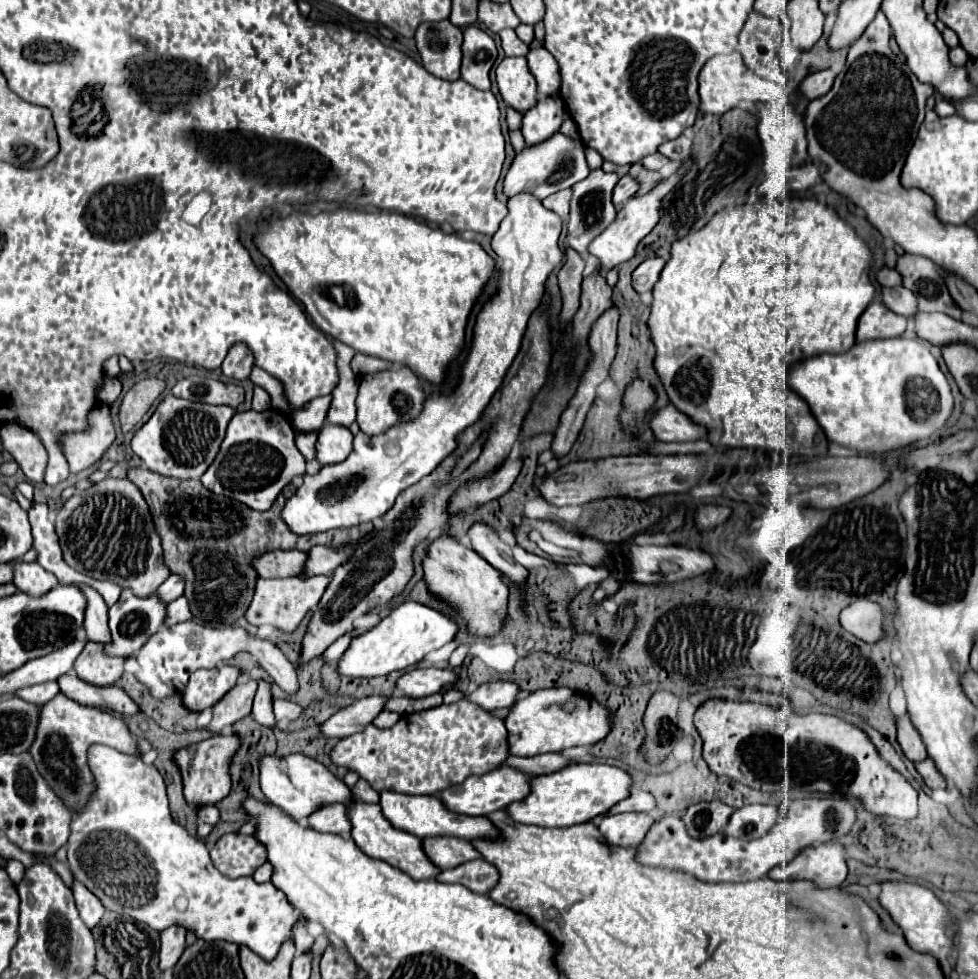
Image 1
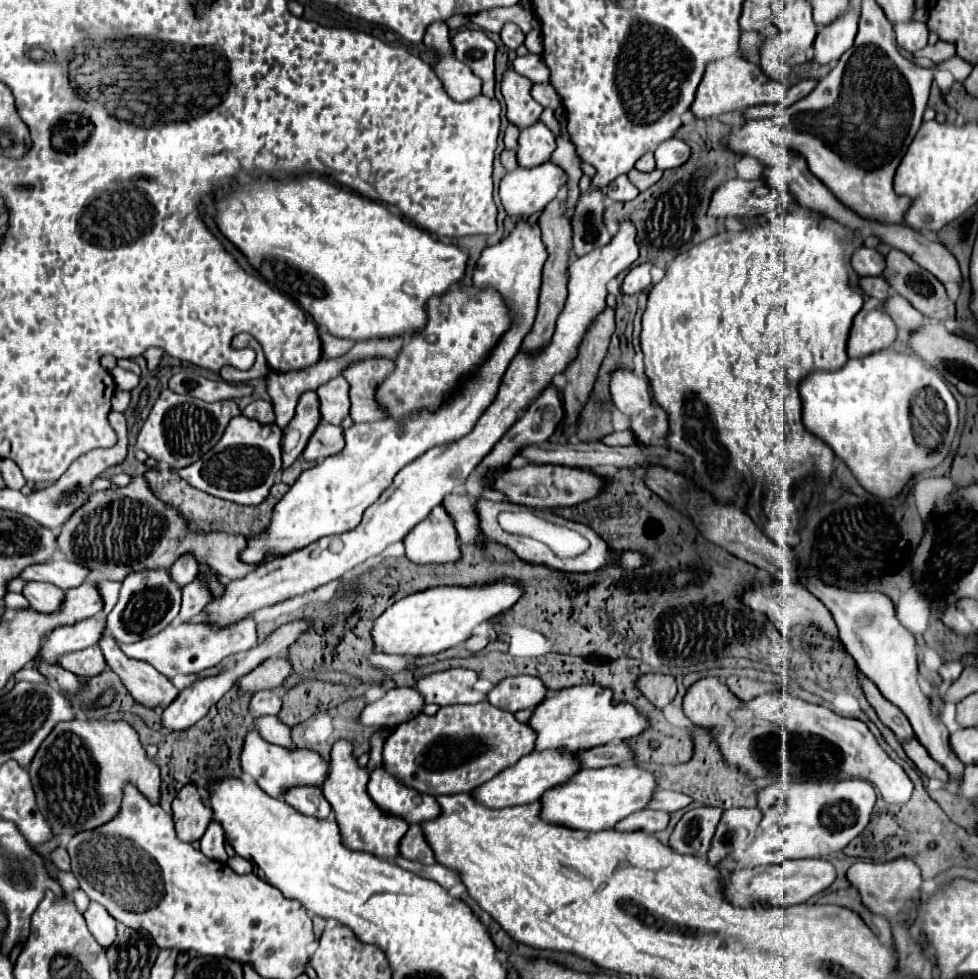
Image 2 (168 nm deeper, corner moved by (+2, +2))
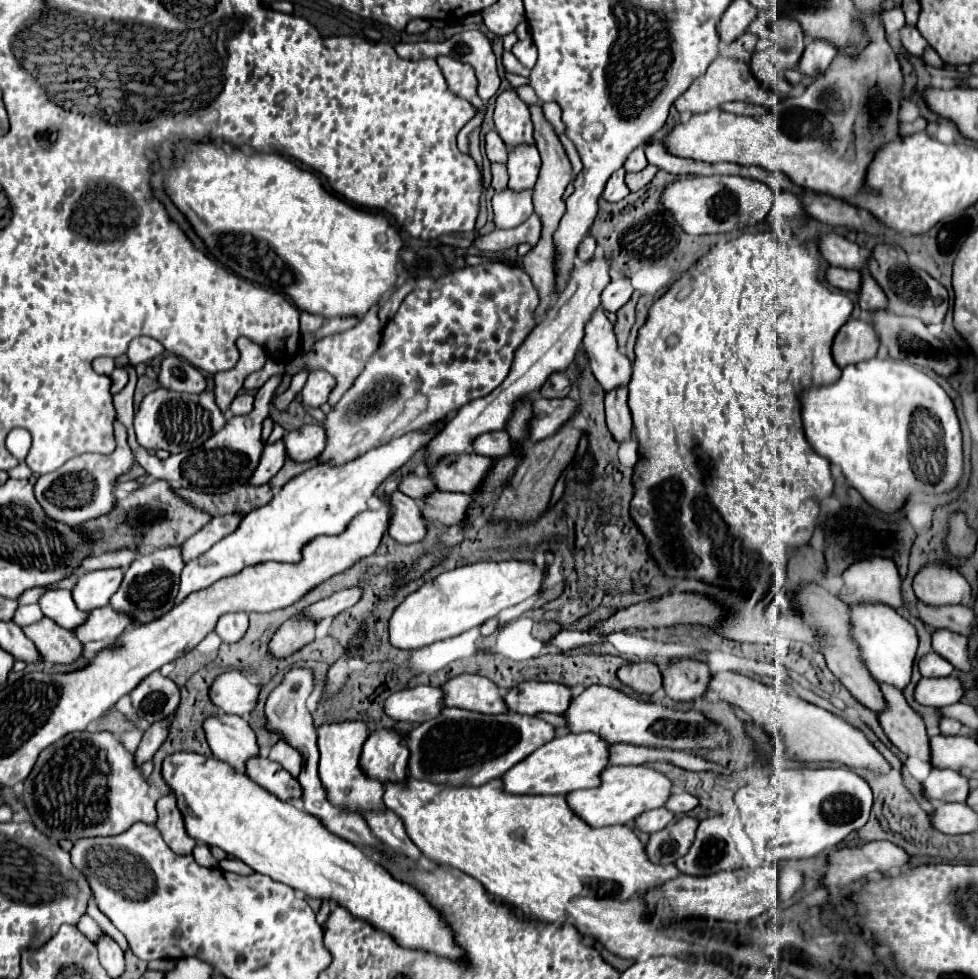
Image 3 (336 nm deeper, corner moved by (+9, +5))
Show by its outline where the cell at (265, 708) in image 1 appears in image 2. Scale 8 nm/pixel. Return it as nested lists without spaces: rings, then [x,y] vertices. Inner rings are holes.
[[[262,717],[258,719],[258,733],[274,743],[274,745],[282,745],[282,747],[294,747],[290,741],[290,727],[284,725],[278,717]]]

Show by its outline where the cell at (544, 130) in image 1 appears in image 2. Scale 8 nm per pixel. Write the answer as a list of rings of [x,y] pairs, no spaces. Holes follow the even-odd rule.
[[[534,123],[534,127],[526,127],[520,131],[518,141],[518,163],[522,167],[534,167],[550,159],[556,149],[554,133],[542,123]]]

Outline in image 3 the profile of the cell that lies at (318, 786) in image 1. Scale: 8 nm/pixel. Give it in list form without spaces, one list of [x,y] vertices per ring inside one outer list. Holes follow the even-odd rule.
[[[219,712],[217,716],[207,718],[203,728],[207,742],[215,752],[213,756],[231,764],[237,772],[245,772],[243,764],[259,754],[255,732],[239,716]]]

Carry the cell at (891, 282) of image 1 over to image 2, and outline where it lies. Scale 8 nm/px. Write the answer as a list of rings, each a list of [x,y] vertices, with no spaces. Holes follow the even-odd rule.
[[[862,247],[852,255],[852,267],[862,277],[882,275],[882,271],[886,269],[886,259],[876,249]]]

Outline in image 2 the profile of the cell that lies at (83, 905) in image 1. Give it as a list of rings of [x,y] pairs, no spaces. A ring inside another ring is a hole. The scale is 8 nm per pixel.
[[[90,901],[88,909],[84,911],[84,919],[88,925],[88,931],[92,933],[92,937],[102,945],[108,947],[114,941],[114,933],[116,933],[116,921],[110,917],[110,913],[100,905]]]

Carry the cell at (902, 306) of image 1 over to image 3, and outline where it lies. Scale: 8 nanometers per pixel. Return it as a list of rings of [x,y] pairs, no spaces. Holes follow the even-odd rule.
[[[829,266],[827,268],[827,274],[825,274],[827,282],[839,290],[845,290],[845,292],[857,292],[859,286],[861,286],[861,274],[855,272],[855,270],[849,270],[849,268],[835,268],[835,266]]]

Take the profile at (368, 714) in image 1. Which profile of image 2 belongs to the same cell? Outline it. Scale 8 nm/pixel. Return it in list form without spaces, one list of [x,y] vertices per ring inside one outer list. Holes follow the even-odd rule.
[[[390,689],[384,693],[382,699],[366,705],[358,715],[358,721],[368,727],[396,727],[418,715],[422,707],[424,699],[416,689]]]

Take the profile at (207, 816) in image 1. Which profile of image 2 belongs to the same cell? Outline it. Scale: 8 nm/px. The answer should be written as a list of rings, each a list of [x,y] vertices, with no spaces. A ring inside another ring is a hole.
[[[210,821],[206,833],[200,839],[200,845],[202,845],[202,853],[208,859],[218,859],[218,861],[226,863],[228,855],[224,851],[224,831],[218,821]]]

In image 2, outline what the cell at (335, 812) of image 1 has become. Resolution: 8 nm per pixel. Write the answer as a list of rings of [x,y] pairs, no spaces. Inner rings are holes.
[[[294,787],[284,795],[284,801],[302,815],[310,815],[316,819],[328,819],[328,815],[332,813],[330,803],[318,787]]]

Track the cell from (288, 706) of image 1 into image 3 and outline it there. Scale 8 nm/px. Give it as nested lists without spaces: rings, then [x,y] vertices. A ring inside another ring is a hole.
[[[223,672],[209,688],[211,702],[227,714],[247,718],[257,704],[259,690],[241,672]]]

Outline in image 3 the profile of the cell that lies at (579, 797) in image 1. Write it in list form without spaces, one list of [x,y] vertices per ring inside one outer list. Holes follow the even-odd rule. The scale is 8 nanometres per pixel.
[[[609,766],[601,774],[601,786],[593,790],[575,790],[567,796],[567,802],[575,814],[579,814],[589,826],[625,826],[639,814],[665,806],[671,796],[671,780],[647,766]]]

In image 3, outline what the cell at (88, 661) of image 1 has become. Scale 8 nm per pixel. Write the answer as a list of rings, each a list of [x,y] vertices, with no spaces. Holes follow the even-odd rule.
[[[43,618],[23,628],[25,636],[35,644],[41,658],[53,664],[71,664],[83,652],[81,642],[73,632],[59,628],[51,618]]]

